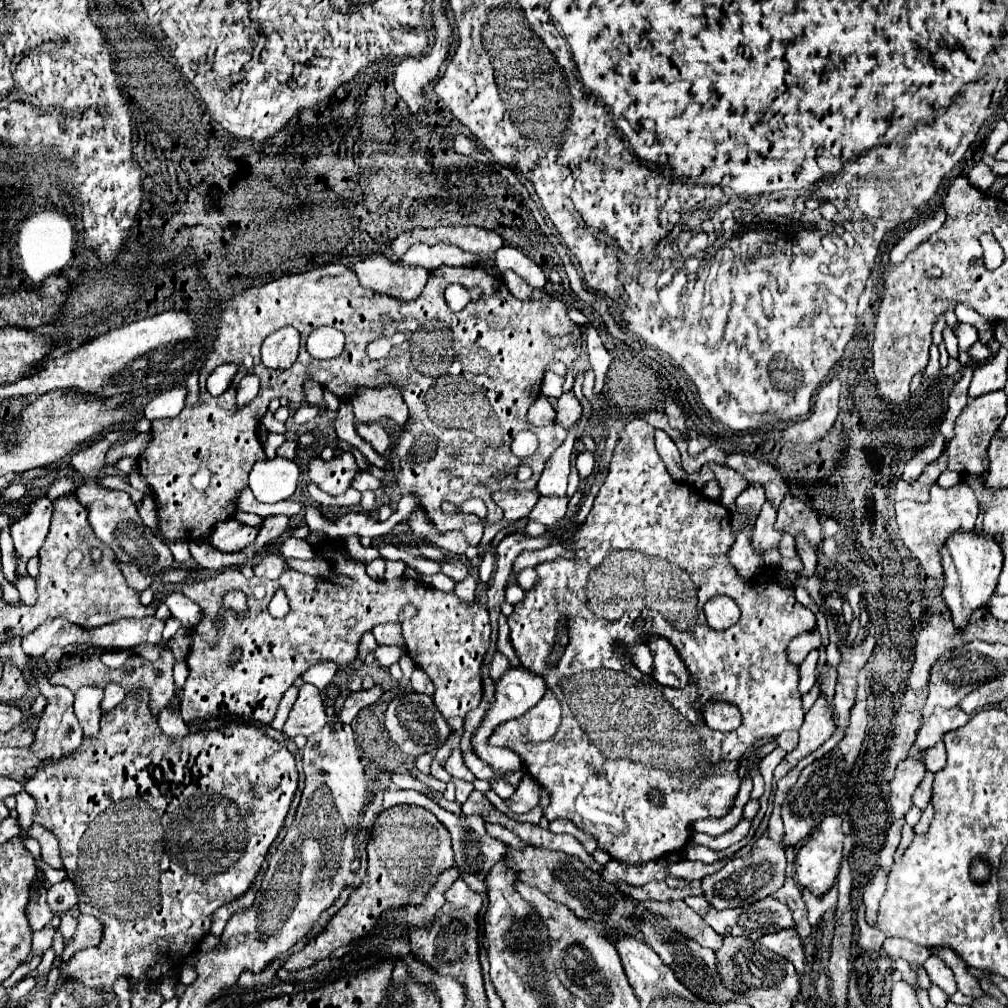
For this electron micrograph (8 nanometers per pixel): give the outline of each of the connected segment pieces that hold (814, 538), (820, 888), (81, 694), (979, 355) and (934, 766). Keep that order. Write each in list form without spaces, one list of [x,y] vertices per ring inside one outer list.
[[[785,496],[781,506],[777,508],[777,522],[775,530],[779,532],[789,532],[793,536],[803,534],[809,544],[819,546],[821,544],[821,524],[817,514],[805,506],[801,500],[793,496]]]
[[[827,816],[815,832],[807,838],[807,842],[799,848],[797,858],[795,858],[795,868],[797,868],[797,880],[803,888],[807,888],[815,896],[823,896],[837,878],[841,860],[843,860],[843,832],[841,832],[841,818],[839,816]]]
[[[79,688],[75,692],[75,716],[83,728],[85,738],[97,736],[99,732],[101,700],[103,700],[101,688]]]
[[[980,341],[973,344],[967,352],[974,361],[985,361],[987,358],[992,356],[990,349]]]
[[[937,742],[933,748],[927,750],[925,764],[927,764],[929,772],[939,772],[947,764],[947,752],[945,752],[945,744],[943,742]]]

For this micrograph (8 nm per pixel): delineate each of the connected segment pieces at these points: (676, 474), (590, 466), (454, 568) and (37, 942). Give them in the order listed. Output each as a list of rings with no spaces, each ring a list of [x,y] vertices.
[[[655,430],[655,446],[657,446],[657,452],[659,452],[661,460],[665,462],[669,474],[677,482],[685,482],[687,480],[687,472],[681,466],[681,456],[679,456],[679,450],[677,450],[675,442],[663,430]]]
[[[581,452],[581,454],[577,456],[577,464],[575,464],[575,468],[577,468],[579,476],[581,476],[581,478],[589,476],[589,474],[593,472],[594,466],[594,454],[591,454],[591,452]]]
[[[451,558],[441,564],[441,572],[457,582],[463,580],[468,575],[468,568],[460,560]]]
[[[45,926],[39,932],[33,932],[33,956],[45,954],[45,950],[49,950],[53,944],[53,936],[55,936],[55,928],[51,926]]]

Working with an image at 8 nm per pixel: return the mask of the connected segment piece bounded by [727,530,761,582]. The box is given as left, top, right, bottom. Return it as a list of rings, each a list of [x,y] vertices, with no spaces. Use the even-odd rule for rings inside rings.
[[[743,530],[737,536],[737,540],[731,546],[727,556],[731,560],[731,566],[737,570],[739,578],[743,578],[745,582],[749,582],[761,568],[761,558],[755,554],[755,550],[751,546],[751,534],[747,530]]]

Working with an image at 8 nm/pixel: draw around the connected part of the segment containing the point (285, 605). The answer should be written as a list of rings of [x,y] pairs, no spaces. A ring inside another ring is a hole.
[[[279,589],[268,606],[269,613],[275,618],[283,618],[290,611],[289,602],[284,590]]]

